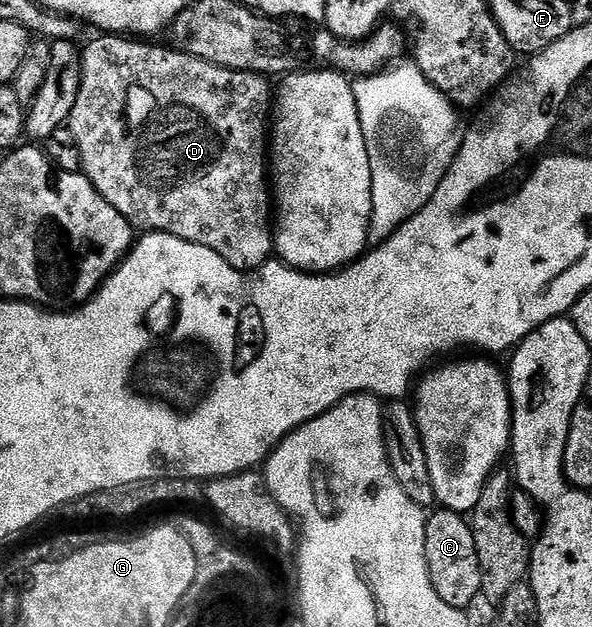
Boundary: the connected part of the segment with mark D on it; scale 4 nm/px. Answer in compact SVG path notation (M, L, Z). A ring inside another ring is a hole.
M100 34L97 40L92 40L88 45L83 45L82 55L80 58L80 93L78 94L78 102L74 106L74 110L70 114L67 127L74 134L74 142L78 142L78 154L80 155L80 167L88 181L98 190L98 194L102 194L102 198L106 198L106 202L110 202L110 206L114 206L114 210L118 210L118 214L122 214L137 229L149 232L165 232L174 238L182 238L191 244L198 246L206 246L210 250L218 253L222 259L228 261L231 268L238 268L242 272L251 272L260 268L263 264L269 263L270 257L274 252L274 204L270 199L270 188L266 183L266 161L270 156L270 113L274 108L274 88L268 85L269 77L258 72L239 72L237 68L224 68L220 64L211 64L197 56L191 56L187 50L177 50L175 47L155 48L155 43L145 42L140 38L125 38L120 34Z

